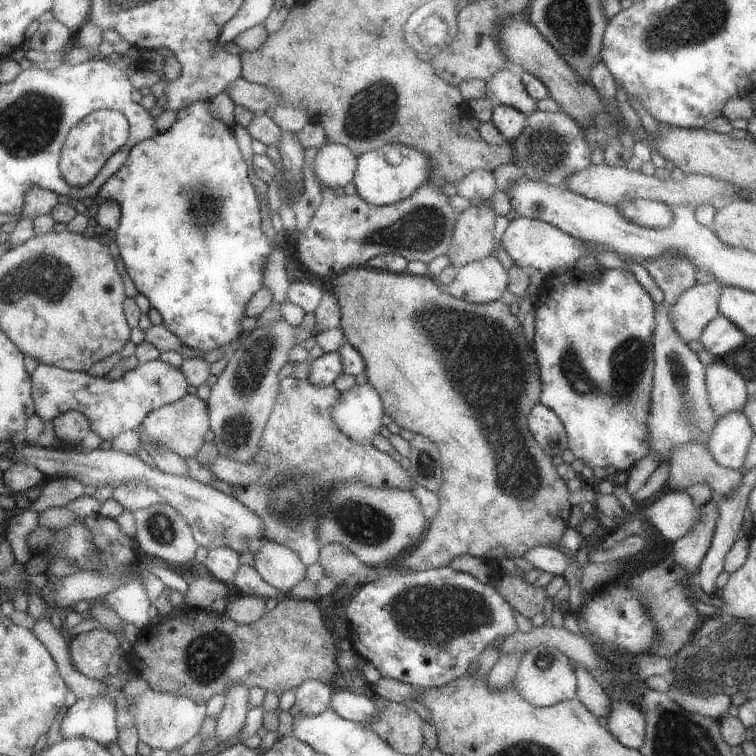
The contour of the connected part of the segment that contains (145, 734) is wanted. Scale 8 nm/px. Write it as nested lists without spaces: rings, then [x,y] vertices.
[[[152,686],[139,696],[125,696],[131,701],[128,710],[133,714],[135,725],[141,741],[152,749],[163,749],[171,752],[188,744],[192,738],[200,734],[206,717],[209,716],[208,702],[194,700],[190,696],[180,696],[174,692],[162,692]]]

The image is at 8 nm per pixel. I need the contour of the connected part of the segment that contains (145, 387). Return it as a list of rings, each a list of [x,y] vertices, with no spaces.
[[[164,360],[140,364],[120,380],[40,363],[33,373],[33,390],[37,414],[44,421],[53,422],[66,412],[80,410],[93,421],[93,432],[100,434],[102,441],[113,442],[128,430],[136,431],[158,409],[185,399],[190,392],[190,382],[182,367],[176,368]]]

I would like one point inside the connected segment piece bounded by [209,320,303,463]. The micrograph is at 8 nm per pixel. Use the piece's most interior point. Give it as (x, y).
(242, 401)

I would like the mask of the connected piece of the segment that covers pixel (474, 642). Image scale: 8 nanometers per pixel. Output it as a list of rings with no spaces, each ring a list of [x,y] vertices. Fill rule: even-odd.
[[[450,566],[435,567],[430,570],[407,574],[405,576],[398,574],[396,574],[396,576],[380,576],[380,578],[368,582],[368,584],[360,587],[358,592],[355,592],[352,600],[350,600],[350,604],[346,606],[346,615],[347,622],[349,623],[346,638],[351,642],[353,650],[357,655],[367,663],[372,663],[372,666],[378,670],[382,677],[426,689],[434,686],[442,686],[456,678],[462,677],[462,674],[466,674],[470,668],[474,668],[477,665],[478,656],[488,646],[497,647],[506,636],[510,636],[518,630],[517,622],[514,620],[514,610],[512,606],[497,592],[491,581],[483,581],[470,574],[454,570],[454,568],[450,568]]]

